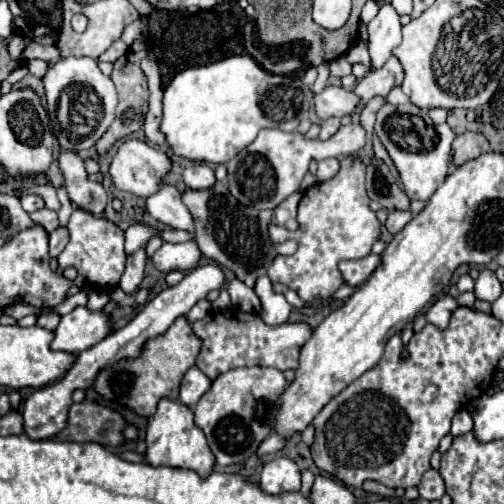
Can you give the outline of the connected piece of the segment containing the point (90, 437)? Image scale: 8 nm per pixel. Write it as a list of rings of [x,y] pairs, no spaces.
[[[83,400],[69,408],[67,426],[53,436],[59,442],[97,442],[101,446],[125,444],[123,430],[127,420],[121,412],[115,412],[93,400]]]

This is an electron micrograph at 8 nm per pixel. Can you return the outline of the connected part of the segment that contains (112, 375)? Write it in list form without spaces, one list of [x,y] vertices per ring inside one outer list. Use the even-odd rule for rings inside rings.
[[[185,316],[175,320],[171,328],[163,336],[155,336],[147,340],[141,354],[137,358],[121,360],[103,372],[99,372],[95,380],[95,390],[107,398],[107,400],[119,400],[121,404],[133,408],[141,416],[153,416],[157,402],[161,398],[177,398],[179,396],[179,384],[183,374],[195,364],[195,358],[199,354],[201,340],[193,334],[191,324]]]

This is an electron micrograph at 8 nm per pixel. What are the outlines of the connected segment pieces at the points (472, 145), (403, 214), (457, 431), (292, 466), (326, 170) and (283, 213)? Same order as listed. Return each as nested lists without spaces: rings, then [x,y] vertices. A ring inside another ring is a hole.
[[[463,132],[457,134],[453,148],[451,148],[451,160],[459,166],[471,158],[477,158],[479,154],[491,150],[489,140],[479,132]]]
[[[389,210],[389,218],[387,218],[385,226],[387,226],[389,232],[397,234],[409,220],[411,220],[411,212],[409,210]]]
[[[461,408],[455,416],[453,416],[453,426],[451,426],[451,436],[457,438],[457,436],[463,436],[467,432],[473,430],[473,420],[471,420],[471,414]]]
[[[277,456],[263,466],[261,470],[263,492],[277,496],[283,492],[299,492],[299,488],[301,488],[301,470],[291,458]]]
[[[325,158],[319,162],[319,168],[317,168],[317,182],[325,182],[329,178],[333,178],[337,172],[339,172],[339,158]]]
[[[301,192],[291,194],[287,200],[283,200],[275,210],[273,210],[273,222],[277,226],[285,226],[295,230],[297,228],[297,204],[301,200]]]

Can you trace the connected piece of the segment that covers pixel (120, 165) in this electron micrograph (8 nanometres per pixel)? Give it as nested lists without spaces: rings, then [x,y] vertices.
[[[129,138],[111,158],[109,174],[119,190],[131,192],[135,196],[151,196],[157,192],[169,168],[169,156],[163,150]]]

